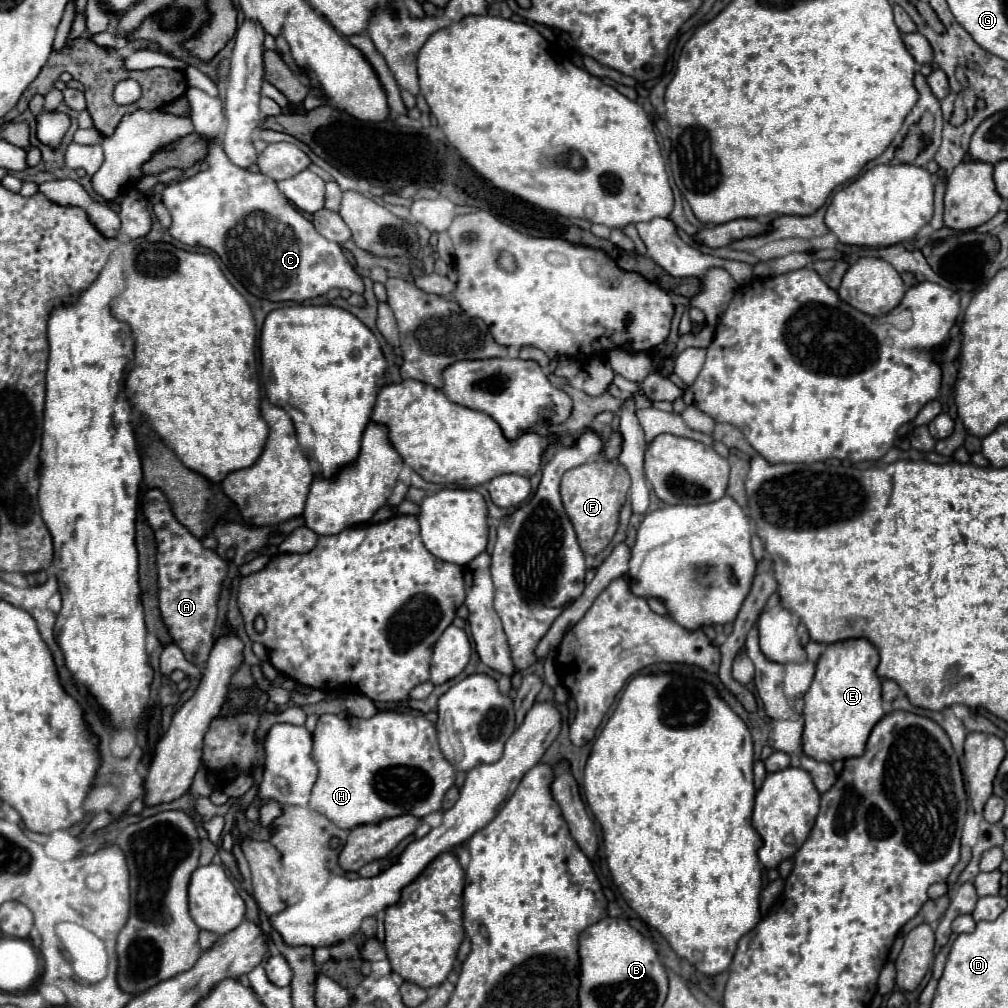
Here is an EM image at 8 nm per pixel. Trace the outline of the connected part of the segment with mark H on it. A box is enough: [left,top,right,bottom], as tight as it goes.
[309,712,455,830]

